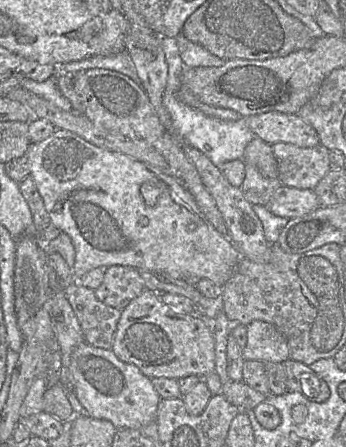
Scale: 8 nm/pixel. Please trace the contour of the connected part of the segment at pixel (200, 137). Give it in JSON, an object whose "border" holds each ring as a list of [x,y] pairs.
{"border":[[[161,37],[161,45],[168,66],[163,104],[184,142],[202,152],[217,167],[220,167],[225,162],[241,159],[246,146],[255,137],[254,133],[248,128],[245,119],[241,117],[236,121],[219,120],[180,102],[177,98],[177,93],[181,88],[181,76],[185,66],[179,54],[176,39]]]}

